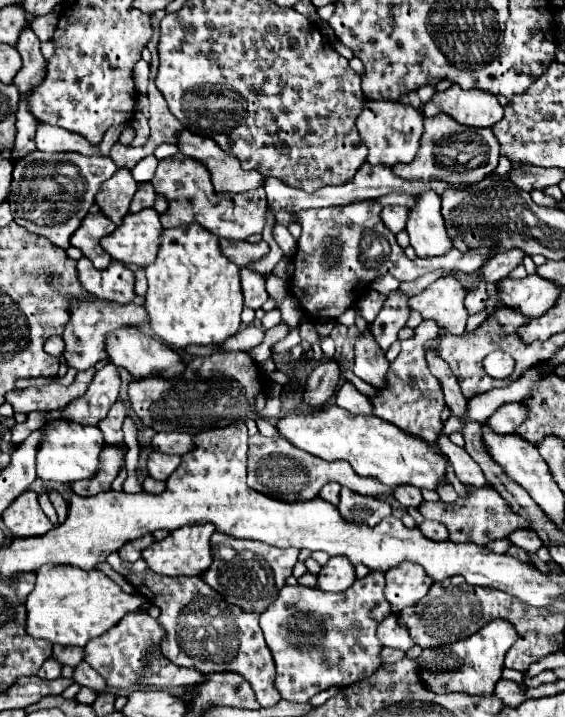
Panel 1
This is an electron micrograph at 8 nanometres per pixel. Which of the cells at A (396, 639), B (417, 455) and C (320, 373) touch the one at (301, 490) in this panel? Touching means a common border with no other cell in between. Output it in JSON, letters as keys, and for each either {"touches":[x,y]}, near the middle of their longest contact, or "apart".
{"A":"apart","B":{"touches":[335,460]},"C":"apart"}

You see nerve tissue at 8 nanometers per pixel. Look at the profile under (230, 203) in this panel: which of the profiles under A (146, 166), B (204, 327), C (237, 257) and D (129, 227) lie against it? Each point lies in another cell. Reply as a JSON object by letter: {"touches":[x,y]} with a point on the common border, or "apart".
{"A":{"touches":[155,170]},"B":{"touches":[194,224]},"C":{"touches":[232,239]},"D":{"touches":[161,222]}}

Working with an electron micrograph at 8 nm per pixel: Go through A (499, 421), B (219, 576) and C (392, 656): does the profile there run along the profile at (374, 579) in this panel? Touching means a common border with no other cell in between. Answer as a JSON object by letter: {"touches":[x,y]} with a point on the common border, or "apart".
{"A":"apart","B":{"touches":[274,599]},"C":{"touches":[380,655]}}

